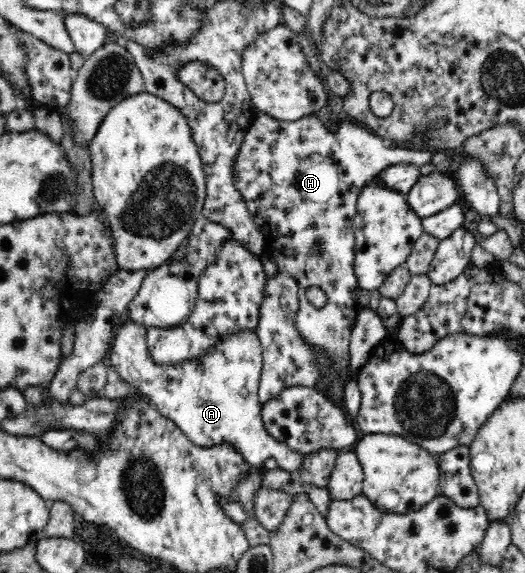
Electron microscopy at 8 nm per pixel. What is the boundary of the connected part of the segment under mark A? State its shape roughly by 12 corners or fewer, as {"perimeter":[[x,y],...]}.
{"perimeter":[[128,320],[107,362],[193,444],[227,441],[256,468],[306,454],[271,436],[256,333],[157,366]]}

